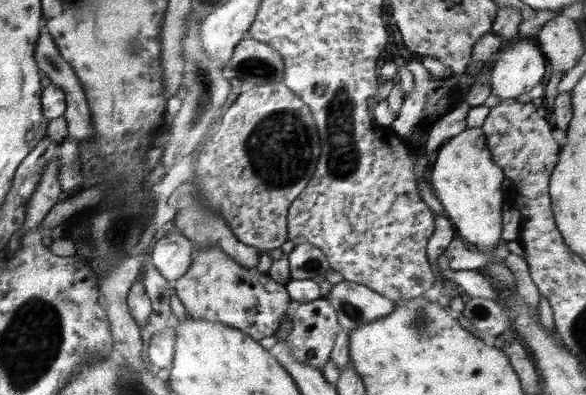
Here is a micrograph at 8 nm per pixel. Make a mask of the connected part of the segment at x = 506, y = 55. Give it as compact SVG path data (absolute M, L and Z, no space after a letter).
M519 35L504 44L491 73L491 92L500 99L517 99L544 78L547 59L539 45Z

